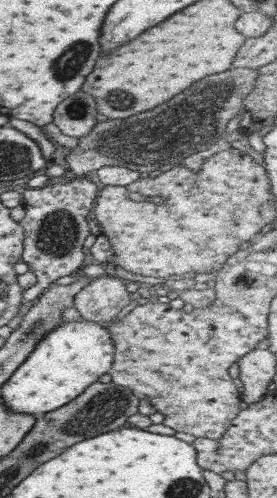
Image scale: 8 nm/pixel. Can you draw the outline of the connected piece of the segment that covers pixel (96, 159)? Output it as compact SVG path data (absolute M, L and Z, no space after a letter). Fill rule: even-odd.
M239 68L237 72L221 72L215 76L207 76L195 84L197 104L193 108L193 102L189 104L189 94L193 94L193 88L189 86L185 92L173 96L165 104L143 112L129 116L125 120L107 119L106 122L95 124L92 132L79 138L74 149L64 156L65 170L71 170L79 176L86 172L93 172L98 168L107 166L122 166L137 172L151 172L165 164L175 164L187 158L193 152L199 152L208 148L213 142L219 140L216 134L216 116L220 119L230 120L237 115L238 110L247 110L241 107L241 101L249 92L257 72L253 68ZM213 90L217 96L211 96Z

